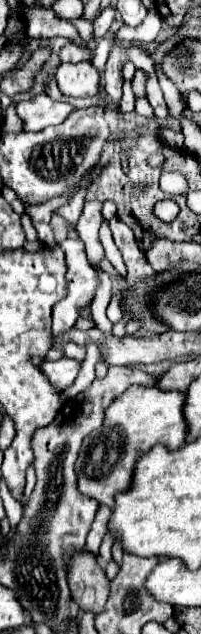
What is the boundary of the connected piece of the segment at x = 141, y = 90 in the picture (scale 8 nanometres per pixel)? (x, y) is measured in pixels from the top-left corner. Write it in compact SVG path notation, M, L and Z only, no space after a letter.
M136 69L132 79L132 89L136 97L146 97L146 81L148 81L148 73L144 73L142 69Z

